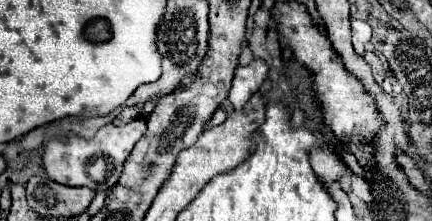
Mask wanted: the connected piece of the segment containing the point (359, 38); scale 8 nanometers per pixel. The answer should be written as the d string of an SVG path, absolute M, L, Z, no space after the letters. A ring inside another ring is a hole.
M351 21L351 29L353 29L353 47L357 51L357 55L365 55L365 43L371 39L371 27L365 21Z

